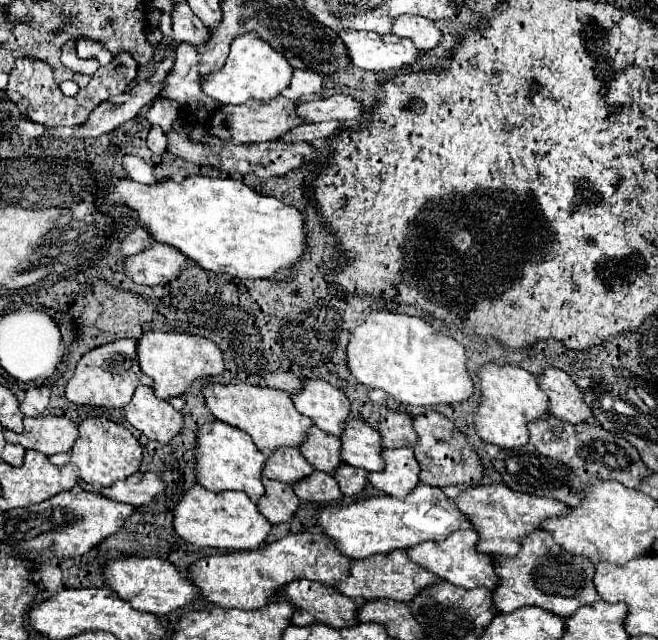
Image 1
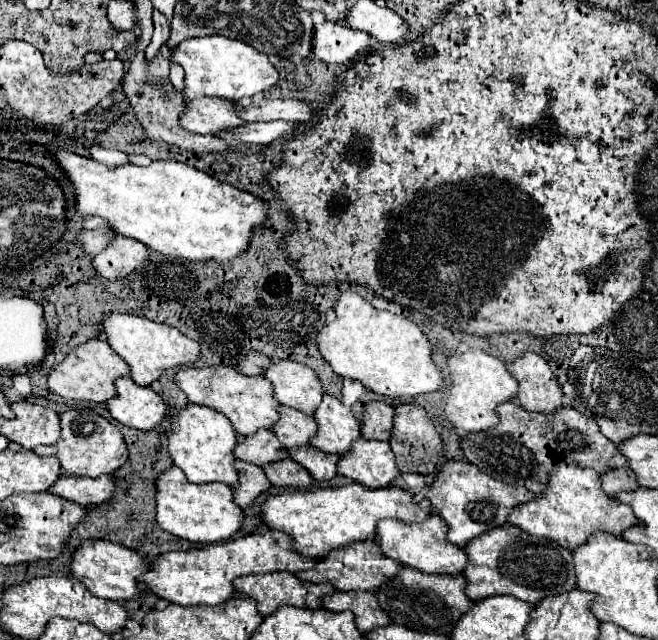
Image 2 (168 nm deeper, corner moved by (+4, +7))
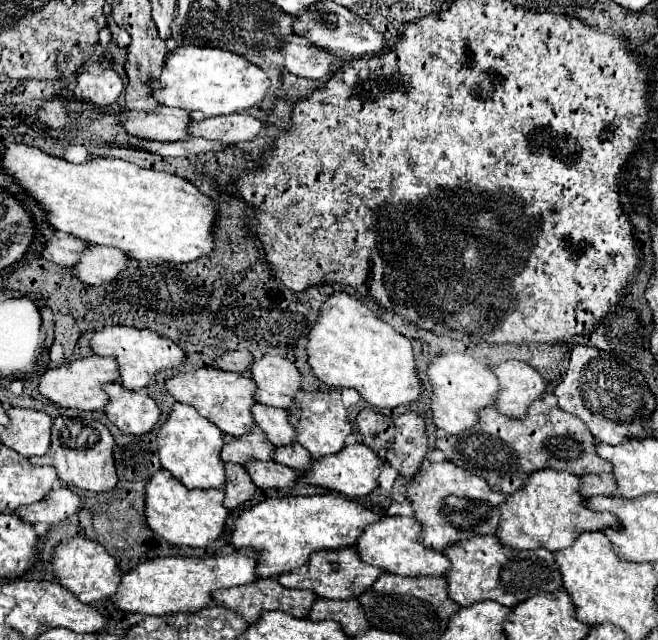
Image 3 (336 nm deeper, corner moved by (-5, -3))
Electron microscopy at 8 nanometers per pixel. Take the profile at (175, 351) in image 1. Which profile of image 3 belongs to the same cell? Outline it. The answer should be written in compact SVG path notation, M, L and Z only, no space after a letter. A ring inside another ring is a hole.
M106 326L92 336L92 350L100 356L114 356L120 364L120 384L128 390L142 390L150 384L156 372L182 366L186 352L170 338L164 338L148 328L134 326Z

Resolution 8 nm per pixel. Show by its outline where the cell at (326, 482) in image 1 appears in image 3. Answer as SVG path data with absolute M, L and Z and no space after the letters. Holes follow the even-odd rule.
M252 460L246 462L244 468L248 470L248 474L252 476L252 480L256 482L258 488L264 490L280 490L280 488L294 488L298 482L298 474L296 470L282 466L278 462L260 462L260 460Z

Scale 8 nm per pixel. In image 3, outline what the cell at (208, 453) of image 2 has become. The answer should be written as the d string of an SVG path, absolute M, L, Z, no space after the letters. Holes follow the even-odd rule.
M180 402L174 404L166 424L158 430L160 462L186 488L200 488L200 490L224 488L226 472L224 472L224 462L220 458L220 450L224 444L226 444L224 432L214 422L200 416L192 406Z

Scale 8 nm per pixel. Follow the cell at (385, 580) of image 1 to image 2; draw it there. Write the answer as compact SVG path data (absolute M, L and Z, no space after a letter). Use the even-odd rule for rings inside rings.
M367 540L367 542L355 542L345 548L331 550L327 556L319 558L315 568L299 572L295 576L299 576L299 580L307 580L307 582L327 582L335 590L345 590L345 592L347 590L375 590L383 582L387 582L391 576L395 576L401 568L403 566L399 562L383 556L383 552L379 550L379 546L373 540Z

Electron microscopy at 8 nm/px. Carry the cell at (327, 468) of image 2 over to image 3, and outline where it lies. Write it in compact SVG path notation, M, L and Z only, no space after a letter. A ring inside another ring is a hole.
M298 442L292 444L292 446L278 446L278 450L274 454L274 460L278 464L290 466L294 470L308 470L314 462L312 454L308 454L308 450L304 446L300 446Z

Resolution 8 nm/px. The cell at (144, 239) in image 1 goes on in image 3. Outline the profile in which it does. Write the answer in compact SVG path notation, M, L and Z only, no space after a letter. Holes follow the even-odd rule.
M60 232L60 234L54 234L52 238L48 238L42 256L60 266L74 266L82 258L82 252L88 246L90 246L88 242Z

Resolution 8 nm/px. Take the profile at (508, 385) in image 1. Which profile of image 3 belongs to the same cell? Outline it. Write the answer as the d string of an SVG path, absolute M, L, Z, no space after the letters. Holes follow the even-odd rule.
M450 352L434 358L428 368L428 376L432 382L432 420L434 424L448 432L448 434L460 434L464 430L470 430L478 426L480 422L480 410L486 406L494 406L500 390L500 382L496 374L490 370L490 366L482 364L480 360L462 354L462 352Z

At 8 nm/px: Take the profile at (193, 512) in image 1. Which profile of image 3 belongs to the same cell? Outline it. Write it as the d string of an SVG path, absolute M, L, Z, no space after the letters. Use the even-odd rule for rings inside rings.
M158 470L146 486L148 526L176 546L206 548L224 534L228 510L224 508L224 490L188 490L168 470Z

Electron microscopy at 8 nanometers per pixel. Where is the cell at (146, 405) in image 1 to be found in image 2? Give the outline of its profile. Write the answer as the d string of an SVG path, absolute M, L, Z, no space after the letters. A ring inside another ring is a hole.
M131 378L115 380L117 396L107 400L107 410L117 422L137 428L151 430L165 416L165 404L159 394L149 386L137 386Z

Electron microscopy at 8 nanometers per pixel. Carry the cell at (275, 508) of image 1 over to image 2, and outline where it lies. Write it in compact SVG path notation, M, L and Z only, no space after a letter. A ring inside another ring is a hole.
M237 460L235 470L239 472L239 484L237 484L237 488L235 486L231 486L231 488L233 488L233 500L241 508L253 504L253 500L271 486L271 482L265 480L267 478L265 472L255 464Z

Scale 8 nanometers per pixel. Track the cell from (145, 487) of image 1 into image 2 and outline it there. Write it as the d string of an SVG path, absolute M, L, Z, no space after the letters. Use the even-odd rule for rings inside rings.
M61 476L47 490L53 496L63 496L63 500L71 500L75 504L101 504L107 502L113 494L113 476L99 478L83 478L83 476Z

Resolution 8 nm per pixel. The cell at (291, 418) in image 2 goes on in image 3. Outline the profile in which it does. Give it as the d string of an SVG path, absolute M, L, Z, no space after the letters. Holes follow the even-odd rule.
M254 404L252 408L256 424L264 430L268 440L276 446L290 446L296 442L296 428L290 422L290 414L284 408L272 408L264 404Z

